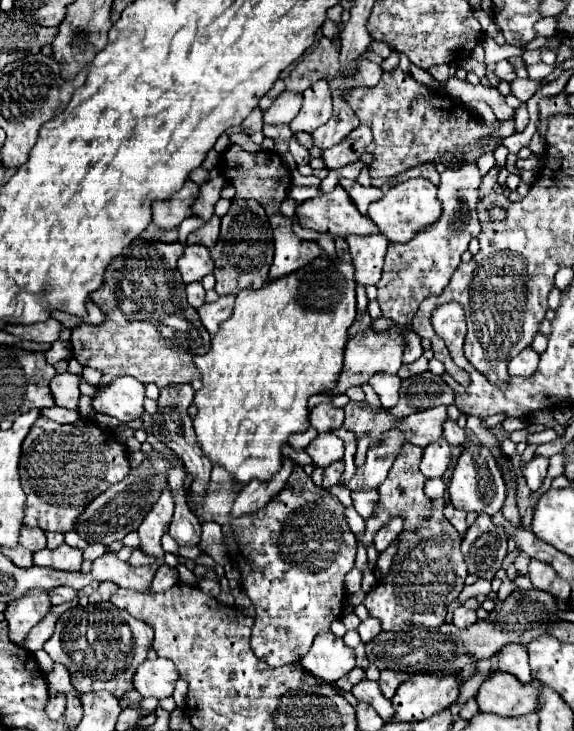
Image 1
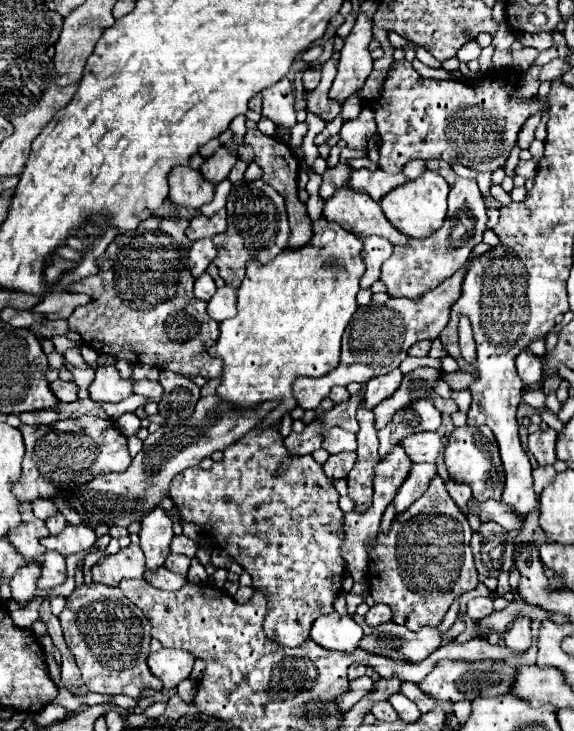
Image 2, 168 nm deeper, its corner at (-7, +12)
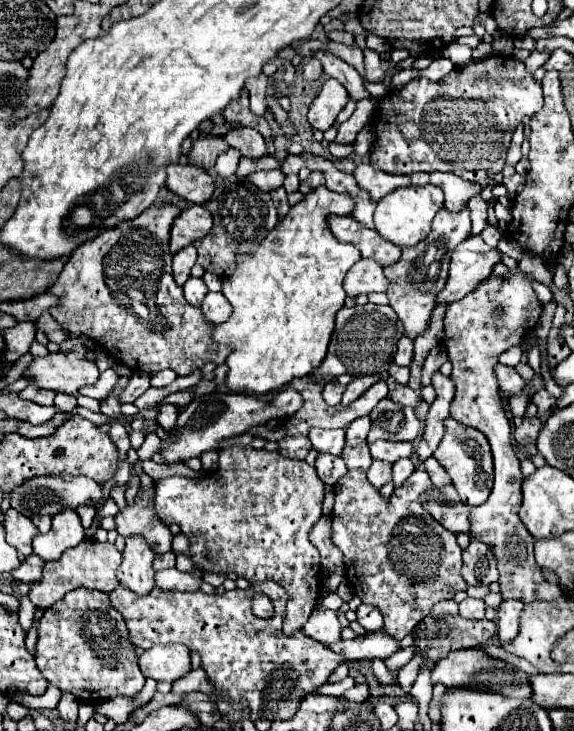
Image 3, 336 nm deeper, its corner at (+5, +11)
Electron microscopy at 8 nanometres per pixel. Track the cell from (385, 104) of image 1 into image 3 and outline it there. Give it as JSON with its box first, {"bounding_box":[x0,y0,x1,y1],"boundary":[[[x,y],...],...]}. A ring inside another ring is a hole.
{"bounding_box":[370,55,542,183],"boundary":[[[492,55],[472,61],[464,69],[454,69],[440,83],[432,83],[424,77],[412,79],[400,91],[384,97],[384,105],[380,105],[378,119],[374,123],[376,141],[370,149],[370,165],[392,175],[410,175],[414,171],[448,171],[462,179],[482,183],[490,175],[502,171],[516,125],[540,109],[542,87],[524,69],[524,63],[514,57]]]}

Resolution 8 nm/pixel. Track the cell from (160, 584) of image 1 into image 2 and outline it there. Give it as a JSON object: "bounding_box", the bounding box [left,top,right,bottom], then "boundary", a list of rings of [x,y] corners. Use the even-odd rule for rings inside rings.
{"bounding_box":[164,554,190,574],"boundary":[[[170,554],[164,566],[166,566],[168,570],[172,570],[172,572],[186,574],[186,572],[188,572],[188,566],[190,566],[190,558],[184,556],[184,554]]]}

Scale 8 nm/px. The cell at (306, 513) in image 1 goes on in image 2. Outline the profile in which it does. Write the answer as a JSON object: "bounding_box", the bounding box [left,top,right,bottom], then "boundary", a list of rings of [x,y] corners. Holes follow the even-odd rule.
{"bounding_box":[168,430,344,646],"boundary":[[[252,430],[236,444],[228,446],[224,450],[224,460],[216,462],[210,470],[196,466],[180,472],[172,480],[168,496],[174,500],[174,506],[178,508],[184,522],[198,524],[206,534],[210,532],[214,544],[252,576],[254,588],[264,590],[272,596],[270,612],[264,622],[266,636],[284,646],[296,646],[308,640],[310,628],[318,616],[330,614],[334,610],[332,602],[342,592],[344,560],[340,556],[340,540],[344,534],[344,518],[342,510],[338,508],[340,494],[336,492],[332,480],[324,474],[322,466],[312,456],[274,456],[282,452],[288,450],[278,430]]]}

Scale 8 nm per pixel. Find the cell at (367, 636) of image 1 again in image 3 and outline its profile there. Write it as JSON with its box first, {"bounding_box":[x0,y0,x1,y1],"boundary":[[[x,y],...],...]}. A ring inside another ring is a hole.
{"bounding_box":[356,605,382,631],"boundary":[[[360,605],[356,613],[358,613],[356,621],[366,631],[378,631],[378,629],[382,629],[382,613],[376,607],[372,607],[372,605]]]}

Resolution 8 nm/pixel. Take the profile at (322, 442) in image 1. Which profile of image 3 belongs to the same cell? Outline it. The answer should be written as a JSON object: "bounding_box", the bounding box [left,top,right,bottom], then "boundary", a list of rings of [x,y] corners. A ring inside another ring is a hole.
{"bounding_box":[310,429,344,455],"boundary":[[[310,429],[310,441],[318,453],[340,455],[344,449],[344,429]]]}

